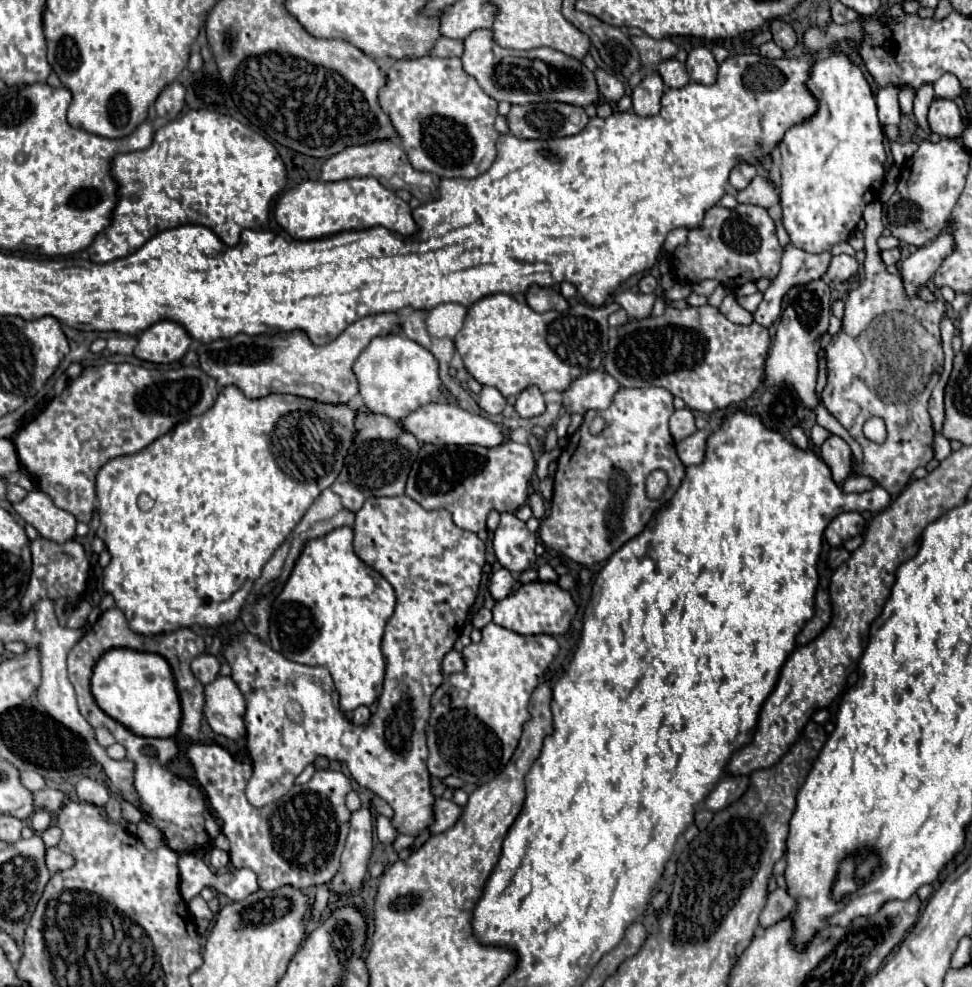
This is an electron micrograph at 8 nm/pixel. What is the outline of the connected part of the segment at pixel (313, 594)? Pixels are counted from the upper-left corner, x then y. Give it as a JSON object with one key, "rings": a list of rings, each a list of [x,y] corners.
{"rings":[[[349,526],[335,528],[323,538],[307,540],[303,552],[299,554],[289,580],[271,604],[269,640],[273,650],[281,652],[285,658],[305,664],[305,666],[325,666],[339,692],[341,710],[349,712],[357,706],[371,706],[383,688],[385,658],[381,654],[381,636],[387,620],[395,608],[393,586],[377,570],[365,566],[353,550],[353,530]]]}

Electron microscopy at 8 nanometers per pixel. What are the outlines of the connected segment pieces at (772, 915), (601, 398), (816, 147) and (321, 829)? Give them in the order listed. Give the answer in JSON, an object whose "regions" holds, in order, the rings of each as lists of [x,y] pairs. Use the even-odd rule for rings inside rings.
{"regions":[[[[777,888],[775,892],[771,892],[771,894],[767,896],[767,904],[765,904],[765,908],[763,908],[763,912],[761,912],[761,918],[759,918],[761,926],[767,928],[767,926],[779,922],[781,918],[789,916],[791,910],[793,910],[793,906],[795,906],[793,896],[789,896],[787,890]]],[[[595,370],[589,374],[581,374],[575,378],[569,388],[561,394],[563,406],[571,414],[585,414],[587,410],[605,410],[615,392],[619,390],[619,384],[609,374]]],[[[831,52],[825,60],[815,60],[809,68],[807,90],[817,100],[817,112],[791,126],[779,142],[781,152],[781,206],[783,226],[791,242],[805,252],[829,252],[833,244],[851,236],[863,210],[879,196],[885,176],[885,136],[877,118],[877,104],[861,66],[845,52]]],[[[183,742],[183,750],[211,810],[223,824],[221,830],[231,844],[231,864],[253,870],[261,890],[285,884],[305,890],[325,884],[337,874],[351,816],[345,806],[345,796],[352,791],[351,780],[343,772],[317,770],[307,784],[295,784],[281,800],[255,808],[245,798],[245,786],[251,778],[249,762],[235,760],[219,744]]]]}

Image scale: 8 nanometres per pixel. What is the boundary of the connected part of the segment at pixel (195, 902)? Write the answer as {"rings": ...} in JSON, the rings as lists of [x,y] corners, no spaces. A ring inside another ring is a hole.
{"rings":[[[195,896],[191,902],[189,902],[189,910],[195,918],[205,918],[205,920],[213,920],[213,912],[211,908],[207,906],[207,902],[201,898],[201,896]]]}

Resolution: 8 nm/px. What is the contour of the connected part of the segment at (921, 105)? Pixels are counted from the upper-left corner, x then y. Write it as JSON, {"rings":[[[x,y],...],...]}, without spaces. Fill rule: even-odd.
{"rings":[[[931,84],[921,86],[921,88],[917,90],[917,96],[915,96],[915,110],[913,110],[913,114],[915,114],[917,122],[919,122],[919,126],[931,134],[931,140],[933,140],[933,142],[937,142],[939,136],[933,134],[933,132],[929,130],[929,124],[927,124],[927,108],[929,108],[933,96],[935,96],[935,94],[933,94],[933,86],[931,86]]]}

